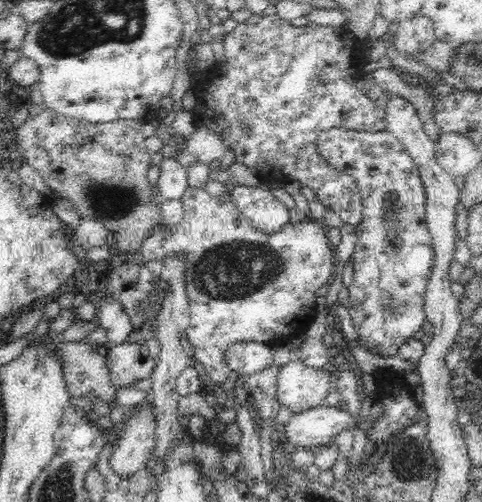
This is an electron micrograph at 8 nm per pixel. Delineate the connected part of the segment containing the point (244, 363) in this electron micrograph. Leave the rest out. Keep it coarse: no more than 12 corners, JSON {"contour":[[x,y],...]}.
{"contour":[[233,343],[225,364],[248,377],[273,364],[275,346]]}

